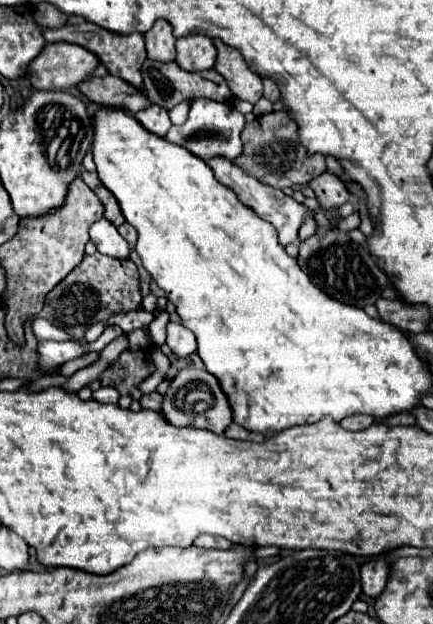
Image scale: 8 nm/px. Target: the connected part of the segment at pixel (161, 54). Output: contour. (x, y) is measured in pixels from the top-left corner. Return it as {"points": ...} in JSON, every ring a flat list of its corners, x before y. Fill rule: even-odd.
{"points":[[165,19,155,21,155,25,145,33,145,43,149,59,161,63,175,59,175,35,173,27]]}

